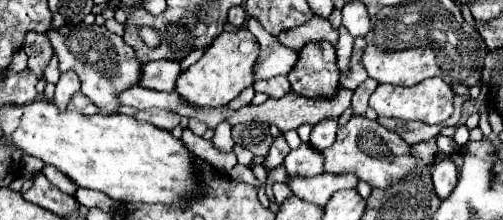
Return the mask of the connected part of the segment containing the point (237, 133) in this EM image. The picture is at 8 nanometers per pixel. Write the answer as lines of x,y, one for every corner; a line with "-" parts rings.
236,124
232,126
232,138
236,144
254,152
254,156
266,156
272,144
268,124

